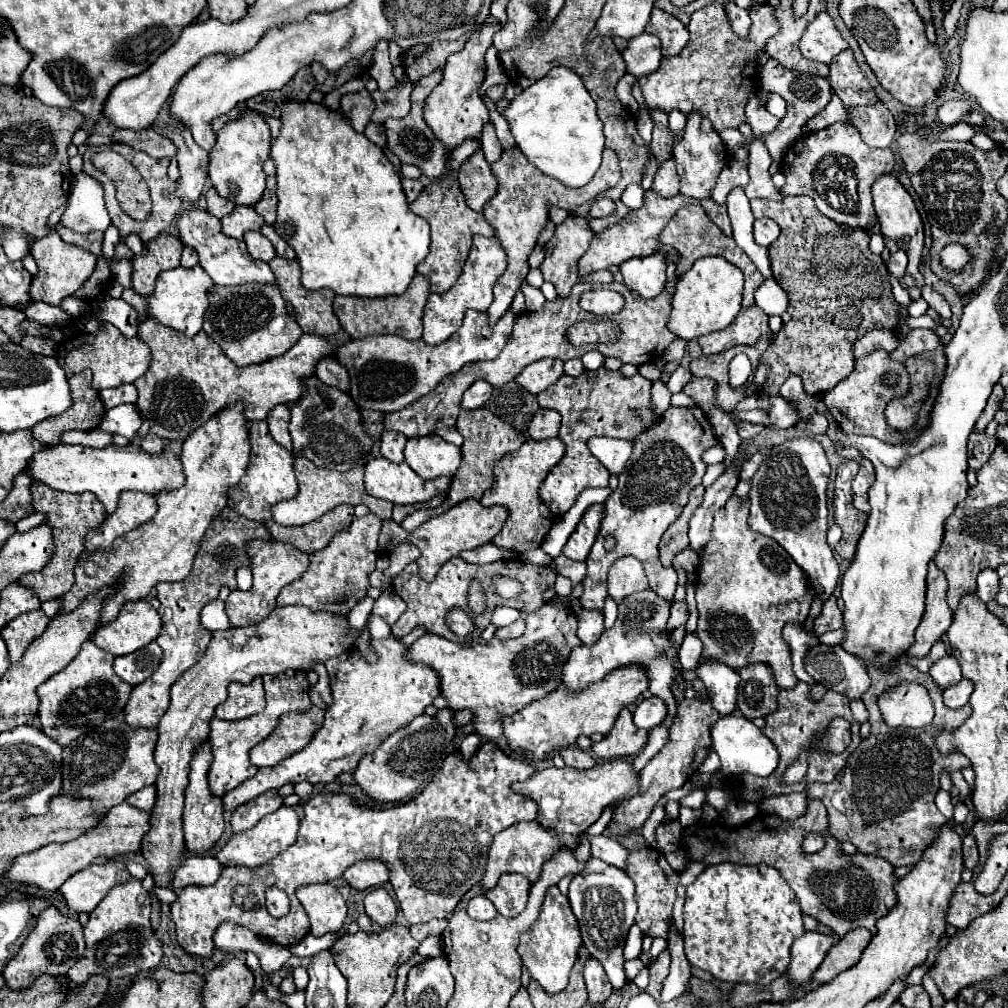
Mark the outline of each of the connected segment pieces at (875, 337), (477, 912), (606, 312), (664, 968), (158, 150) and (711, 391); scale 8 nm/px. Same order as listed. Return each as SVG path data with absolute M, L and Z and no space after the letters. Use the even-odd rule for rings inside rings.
M873 328L865 336L855 340L853 352L855 352L855 358L859 360L861 356L867 356L875 350L891 352L897 348L897 344L899 344L899 338L897 338L897 332L893 328Z
M475 896L475 898L469 900L467 914L475 920L491 920L491 918L497 916L497 910L485 896Z
M596 289L585 292L581 298L580 305L587 312L596 317L611 316L621 310L624 306L624 298L618 292L609 289Z
M661 952L657 956L657 960L649 966L649 972L651 972L651 982L649 984L661 984L663 978L669 974L669 952Z
M155 128L145 130L117 130L113 134L115 142L129 144L135 150L143 150L153 158L173 158L177 154L177 146L155 132Z
M693 378L691 384L687 384L683 392L691 396L695 404L705 412L709 412L715 406L715 382L709 378L703 378L703 380Z

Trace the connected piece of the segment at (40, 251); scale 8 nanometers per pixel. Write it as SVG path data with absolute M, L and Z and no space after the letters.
M55 230L35 240L35 244L31 246L31 256L35 258L39 272L31 282L29 296L31 300L41 300L51 306L59 306L63 298L71 296L91 276L91 272L95 270L95 262L97 262L97 258L93 254L87 254L87 250L79 250L79 246L65 244Z

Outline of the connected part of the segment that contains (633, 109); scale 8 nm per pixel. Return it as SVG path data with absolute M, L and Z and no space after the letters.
M625 74L625 76L617 82L617 86L615 86L615 94L617 94L619 102L621 102L631 114L637 114L639 104L637 104L637 100L635 100L633 94L631 94L631 86L633 86L633 82L635 82L635 76Z

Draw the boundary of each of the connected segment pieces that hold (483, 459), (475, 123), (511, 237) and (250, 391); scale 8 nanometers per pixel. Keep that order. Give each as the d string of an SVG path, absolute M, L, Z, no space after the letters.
M479 408L479 410L461 410L459 418L457 418L457 430L463 434L465 442L461 446L461 466L457 468L455 476L451 478L451 486L447 492L445 502L441 504L439 512L467 500L467 498L475 498L479 500L483 496L485 490L489 490L493 486L493 464L507 452L517 450L523 442L525 442L525 434L519 432L515 426L503 422L499 416L491 414L487 408Z
M499 24L483 26L479 32L475 32L467 40L467 44L465 44L465 48L461 52L451 54L447 58L441 84L427 98L425 122L433 130L433 134L443 142L443 146L447 150L457 148L465 140L479 140L481 132L483 132L483 124L489 120L489 110L487 110L487 106L483 104L483 100L479 96L479 86L481 86L483 78L485 78L483 56L485 56L487 48L493 42L493 34L499 28L501 28Z
M517 146L509 148L509 150L503 150L501 158L491 166L493 174L499 180L499 190L497 190L495 198L491 198L491 202L487 202L483 214L491 222L491 226L495 226L495 234L497 234L501 246L507 252L507 270L497 278L495 288L493 288L495 300L487 310L489 326L497 324L497 320L509 310L509 306L515 298L515 292L519 290L521 282L525 280L525 276L529 272L527 258L529 258L529 254L533 252L533 248L537 244L539 232L545 228L545 222L549 220L547 206L555 204L555 206L561 206L565 210L573 210L579 204L595 200L601 192L615 188L615 184L621 180L617 154L611 148L605 148L602 157L599 172L583 188L569 188L563 182L557 182L555 178L543 174L541 170L531 166L531 162L527 162L527 158L523 158L523 154Z
M145 318L139 322L137 336L151 348L149 370L133 382L139 392L137 408L139 414L151 422L151 432L171 442L185 442L185 438L203 426L207 418L213 418L235 402L243 404L247 422L265 420L277 404L295 402L303 392L299 376L313 376L317 360L333 354L325 338L303 334L285 354L241 368L235 366L223 350L219 350L219 344L215 344L213 338L207 338L203 330L193 338L187 338L167 326L159 326L153 318Z

